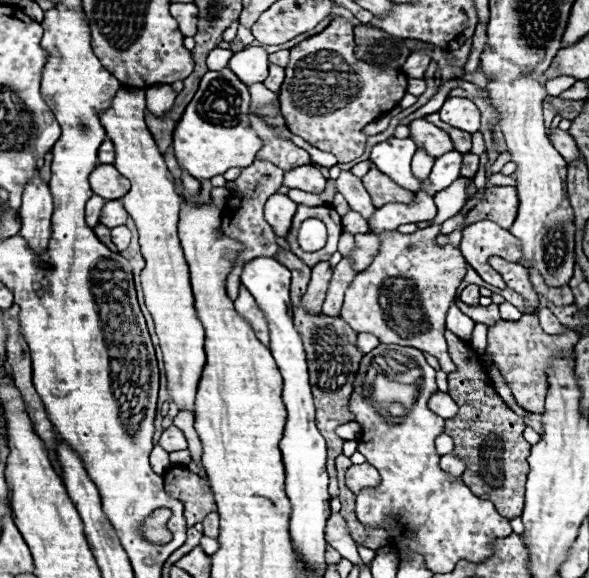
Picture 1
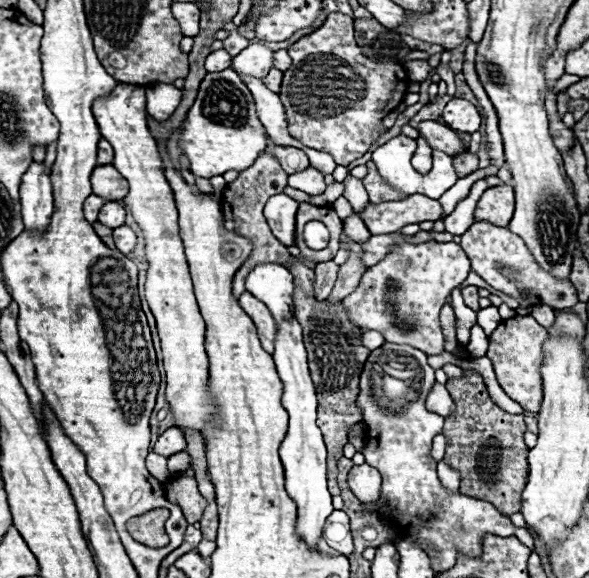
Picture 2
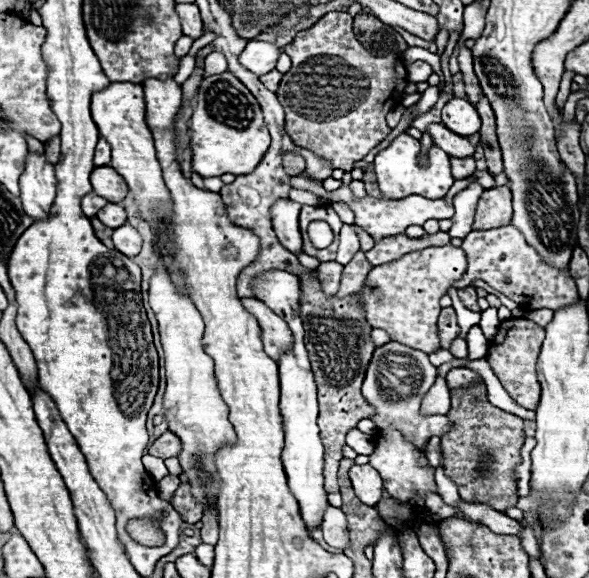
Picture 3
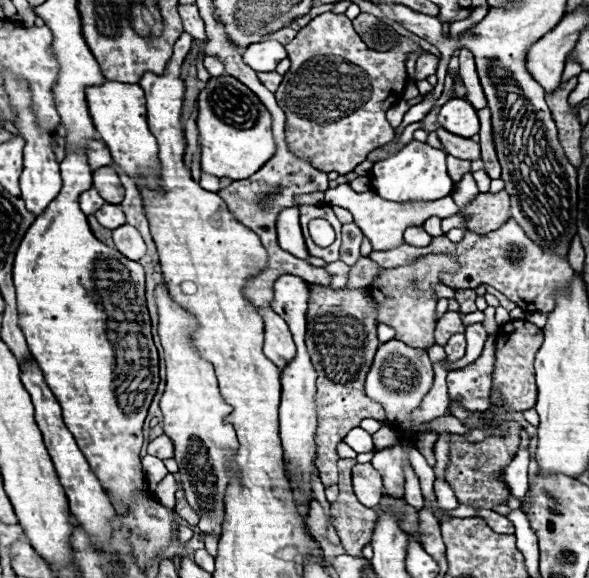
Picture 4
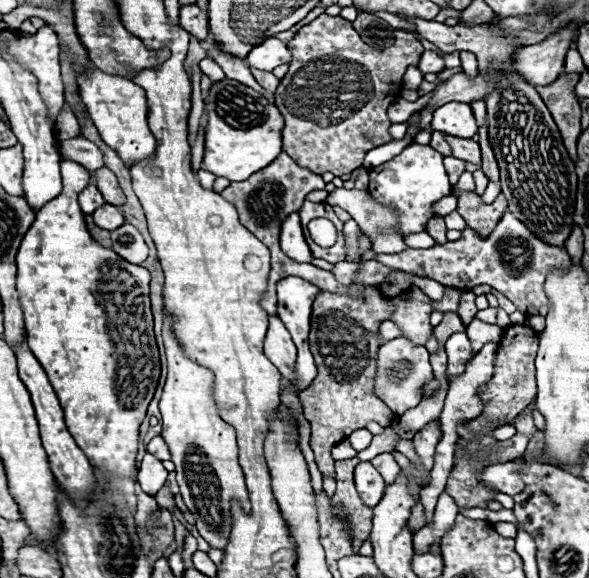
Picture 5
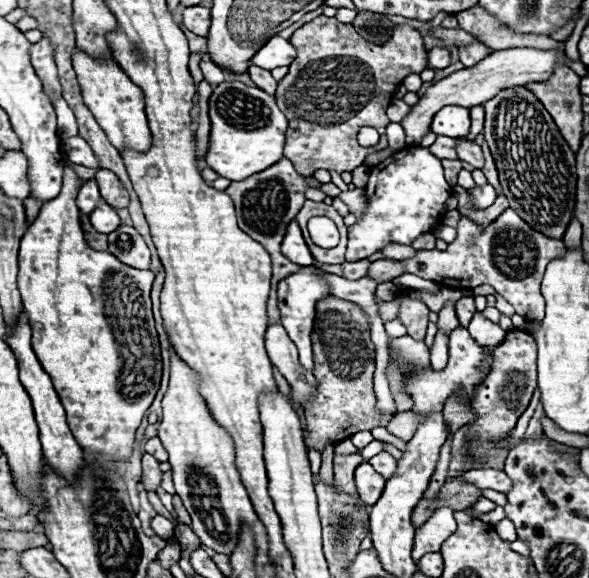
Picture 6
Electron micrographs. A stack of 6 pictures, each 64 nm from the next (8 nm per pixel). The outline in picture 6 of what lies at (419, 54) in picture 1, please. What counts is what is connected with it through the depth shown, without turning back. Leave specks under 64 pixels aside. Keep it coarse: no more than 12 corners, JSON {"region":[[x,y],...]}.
{"region":[[446,48],[428,52],[426,68],[450,66],[450,52]]}

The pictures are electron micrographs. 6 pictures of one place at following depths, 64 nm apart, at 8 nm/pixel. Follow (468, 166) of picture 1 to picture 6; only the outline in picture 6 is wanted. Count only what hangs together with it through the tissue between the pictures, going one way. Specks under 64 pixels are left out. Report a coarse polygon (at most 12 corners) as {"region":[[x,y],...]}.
{"region":[[442,160],[448,184],[454,186],[462,160]]}

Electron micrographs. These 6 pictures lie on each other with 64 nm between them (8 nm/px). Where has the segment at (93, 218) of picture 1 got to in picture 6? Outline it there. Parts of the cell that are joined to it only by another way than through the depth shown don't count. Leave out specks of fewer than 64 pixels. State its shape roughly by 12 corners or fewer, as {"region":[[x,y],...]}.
{"region":[[94,180],[82,184],[76,202],[82,214],[100,202]]}

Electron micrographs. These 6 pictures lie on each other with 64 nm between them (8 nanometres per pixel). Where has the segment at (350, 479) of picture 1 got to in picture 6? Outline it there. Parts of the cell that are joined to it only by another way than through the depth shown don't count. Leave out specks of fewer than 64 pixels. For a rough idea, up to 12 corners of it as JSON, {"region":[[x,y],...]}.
{"region":[[368,462],[356,468],[356,488],[374,506],[386,480]]}

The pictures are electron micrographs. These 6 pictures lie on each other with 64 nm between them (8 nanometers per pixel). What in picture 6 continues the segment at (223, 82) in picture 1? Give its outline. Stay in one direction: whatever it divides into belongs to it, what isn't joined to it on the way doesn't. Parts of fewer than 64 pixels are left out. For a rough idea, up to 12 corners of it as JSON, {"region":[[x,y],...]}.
{"region":[[222,82],[206,166],[236,182],[282,158],[274,96]]}

